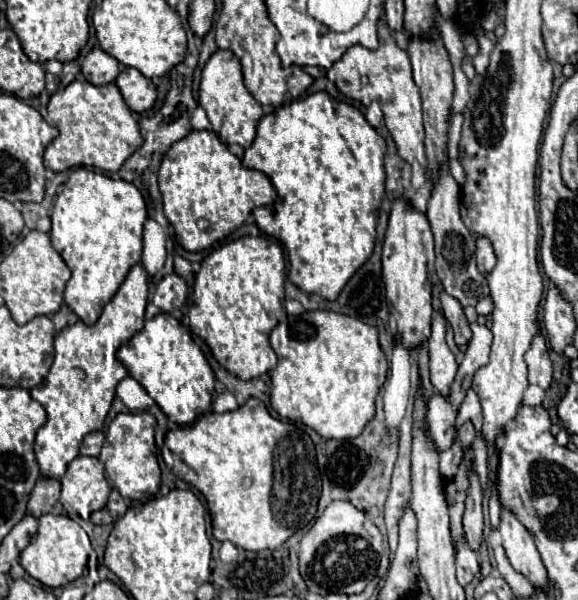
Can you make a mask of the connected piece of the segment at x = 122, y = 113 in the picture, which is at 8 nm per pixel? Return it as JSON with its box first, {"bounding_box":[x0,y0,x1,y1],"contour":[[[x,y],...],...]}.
{"bounding_box":[44,80,142,172],"contour":[[[74,80],[64,90],[50,96],[46,122],[58,128],[58,138],[44,150],[44,166],[54,172],[64,172],[74,166],[118,172],[124,160],[142,146],[138,122],[114,82],[94,86],[90,82]]]}

